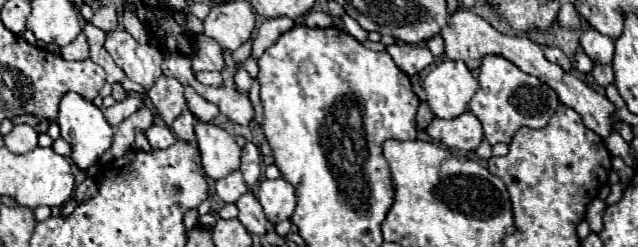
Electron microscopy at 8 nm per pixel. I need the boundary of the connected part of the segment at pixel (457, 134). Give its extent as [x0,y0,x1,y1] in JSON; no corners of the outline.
[427,111,483,151]

